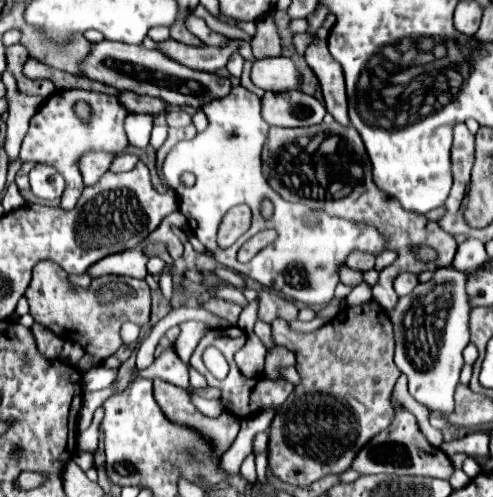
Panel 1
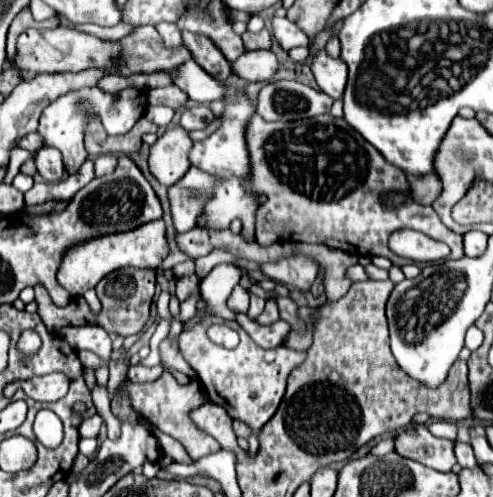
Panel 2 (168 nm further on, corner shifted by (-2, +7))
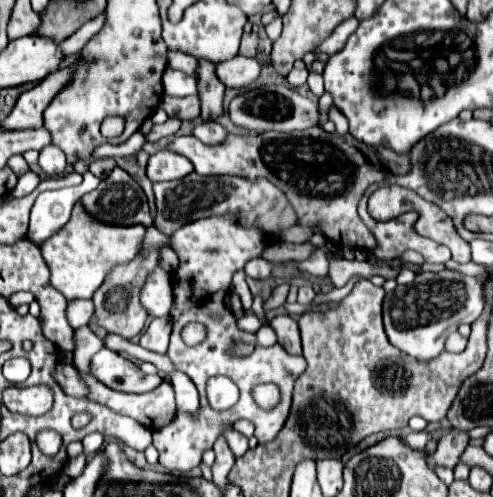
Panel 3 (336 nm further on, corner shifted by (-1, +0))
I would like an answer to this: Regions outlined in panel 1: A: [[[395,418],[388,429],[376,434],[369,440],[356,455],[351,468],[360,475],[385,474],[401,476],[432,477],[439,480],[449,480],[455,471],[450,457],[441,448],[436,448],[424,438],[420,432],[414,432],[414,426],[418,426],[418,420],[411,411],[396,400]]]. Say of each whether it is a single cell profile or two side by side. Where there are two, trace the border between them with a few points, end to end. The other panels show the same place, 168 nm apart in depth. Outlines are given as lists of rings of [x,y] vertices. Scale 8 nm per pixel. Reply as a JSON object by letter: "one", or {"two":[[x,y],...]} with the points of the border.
{"A":"one"}

